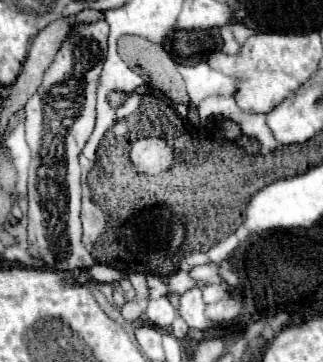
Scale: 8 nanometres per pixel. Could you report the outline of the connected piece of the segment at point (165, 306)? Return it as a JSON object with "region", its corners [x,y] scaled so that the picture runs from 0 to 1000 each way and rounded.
{"region":[[[508,815],[508,820],[471,826],[471,831],[458,837],[452,870],[458,870],[458,887],[464,887],[471,898],[526,903],[533,887],[539,887],[539,876],[545,876],[545,854],[539,854],[539,843],[526,837],[526,826]]]}

